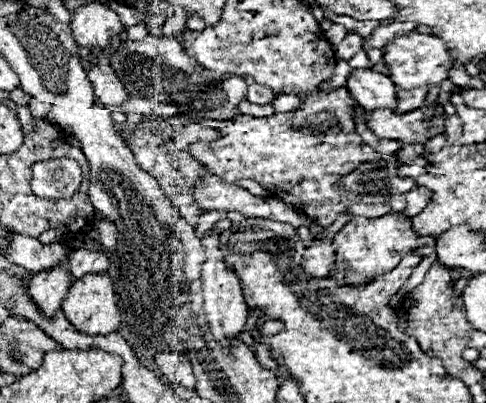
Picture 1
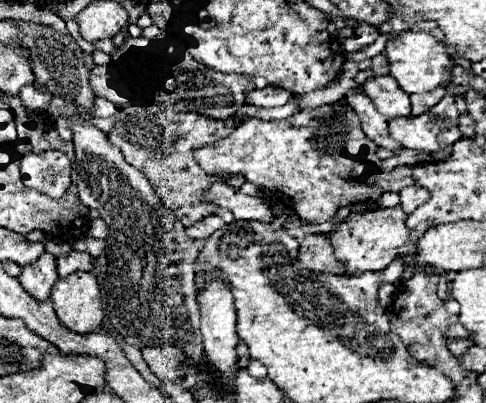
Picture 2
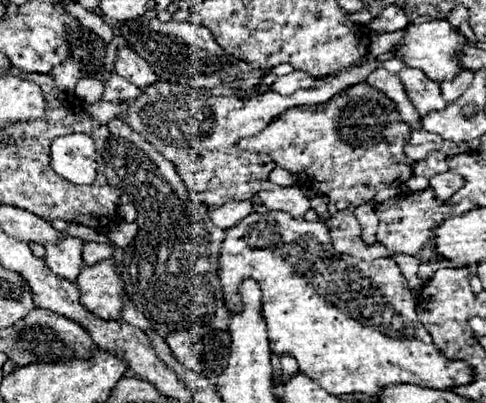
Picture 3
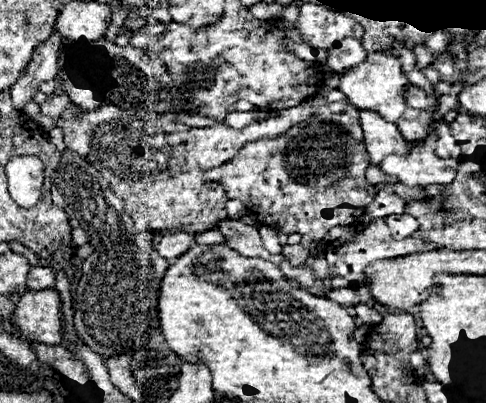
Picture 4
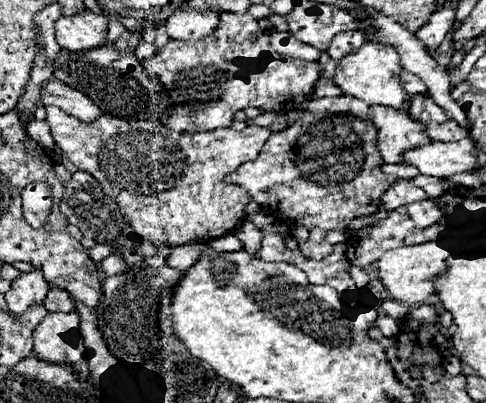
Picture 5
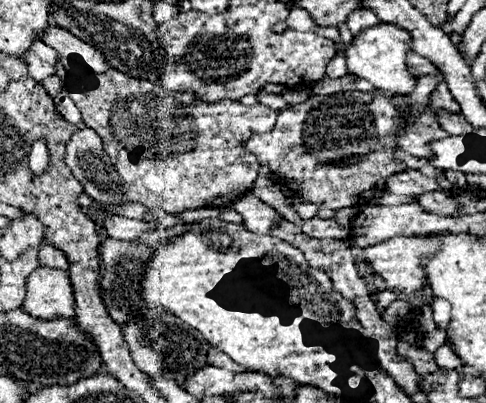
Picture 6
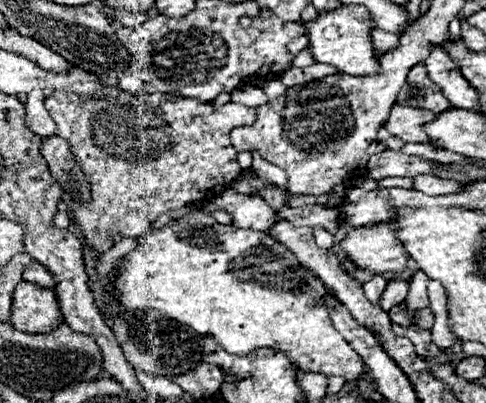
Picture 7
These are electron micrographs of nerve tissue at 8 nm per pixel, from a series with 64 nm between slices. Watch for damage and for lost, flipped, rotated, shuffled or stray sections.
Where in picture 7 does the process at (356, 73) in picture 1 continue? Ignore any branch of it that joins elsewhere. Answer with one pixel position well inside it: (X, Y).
(405, 122)

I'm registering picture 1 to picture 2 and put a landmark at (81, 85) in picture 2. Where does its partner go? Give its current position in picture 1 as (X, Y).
(71, 83)

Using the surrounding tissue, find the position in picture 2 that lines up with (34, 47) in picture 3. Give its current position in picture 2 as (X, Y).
(6, 60)

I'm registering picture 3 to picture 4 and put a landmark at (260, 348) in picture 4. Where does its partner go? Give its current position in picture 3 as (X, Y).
(316, 313)

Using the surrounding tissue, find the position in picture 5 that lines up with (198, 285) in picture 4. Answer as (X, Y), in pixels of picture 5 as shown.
(220, 293)

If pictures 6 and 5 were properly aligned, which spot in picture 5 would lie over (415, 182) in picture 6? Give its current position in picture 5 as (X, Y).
(410, 193)

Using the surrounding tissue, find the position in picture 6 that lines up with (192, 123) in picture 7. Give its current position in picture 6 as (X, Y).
(216, 125)

